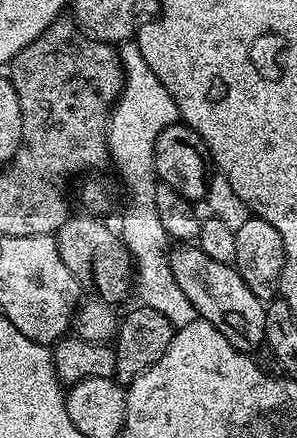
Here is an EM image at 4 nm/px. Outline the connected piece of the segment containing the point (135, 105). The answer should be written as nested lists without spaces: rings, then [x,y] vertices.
[[[134,40],[121,41],[118,53],[124,69],[124,87],[120,99],[112,107],[112,116],[108,119],[108,152],[111,161],[116,161],[116,166],[124,177],[128,202],[132,205],[121,216],[118,233],[135,264],[136,282],[138,286],[140,284],[139,301],[154,308],[154,312],[162,312],[162,316],[166,316],[172,326],[179,328],[195,322],[197,312],[171,271],[170,239],[166,228],[162,228],[158,208],[146,204],[146,200],[151,200],[154,196],[154,144],[162,131],[177,125],[180,113],[170,92],[166,92],[162,80],[158,80],[150,64],[142,60],[142,52]]]

